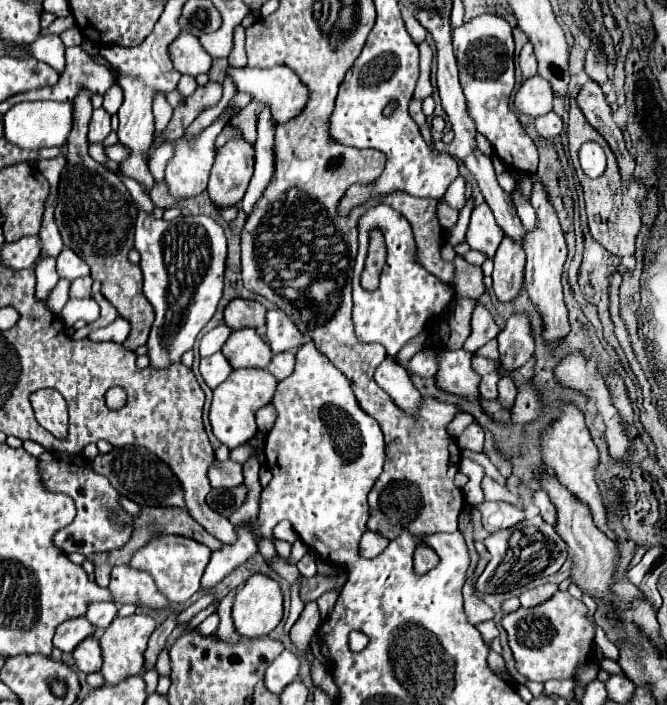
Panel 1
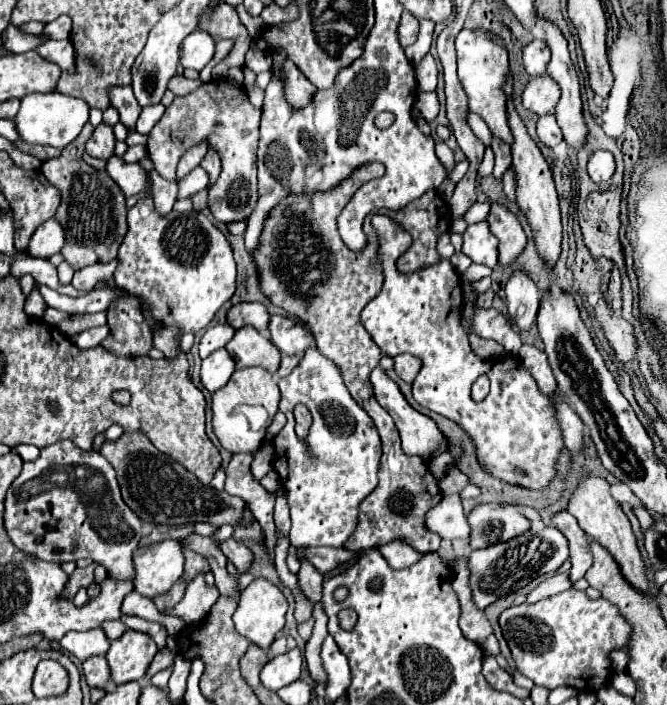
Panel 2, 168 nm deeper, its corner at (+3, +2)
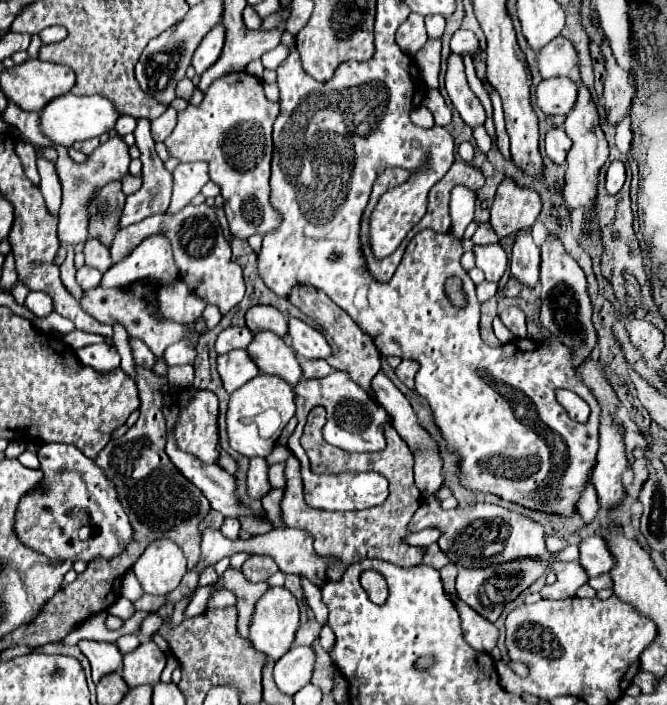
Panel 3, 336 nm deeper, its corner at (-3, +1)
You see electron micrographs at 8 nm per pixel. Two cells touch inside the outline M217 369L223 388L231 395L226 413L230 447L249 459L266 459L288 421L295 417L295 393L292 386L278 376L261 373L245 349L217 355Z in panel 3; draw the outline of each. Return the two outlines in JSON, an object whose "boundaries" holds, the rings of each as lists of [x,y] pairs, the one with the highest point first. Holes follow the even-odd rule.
{"boundaries":[[[[235,349],[217,355],[217,369],[223,388],[229,395],[261,373],[245,349]]],[[[260,373],[238,388],[229,398],[226,425],[229,445],[249,459],[263,457],[272,452],[282,430],[292,417],[295,417],[295,393],[292,386],[278,376]]]]}

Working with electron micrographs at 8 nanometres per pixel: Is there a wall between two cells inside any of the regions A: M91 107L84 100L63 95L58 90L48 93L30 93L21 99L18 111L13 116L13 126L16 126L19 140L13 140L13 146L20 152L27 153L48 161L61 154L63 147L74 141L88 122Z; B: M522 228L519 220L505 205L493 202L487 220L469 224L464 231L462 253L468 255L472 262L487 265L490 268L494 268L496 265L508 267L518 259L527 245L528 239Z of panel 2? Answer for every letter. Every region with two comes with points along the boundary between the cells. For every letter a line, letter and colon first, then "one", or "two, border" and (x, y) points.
A: two, border (19, 140), (37, 145), (53, 146), (60, 150)
B: two, border (487, 220), (489, 230), (498, 240), (497, 264)

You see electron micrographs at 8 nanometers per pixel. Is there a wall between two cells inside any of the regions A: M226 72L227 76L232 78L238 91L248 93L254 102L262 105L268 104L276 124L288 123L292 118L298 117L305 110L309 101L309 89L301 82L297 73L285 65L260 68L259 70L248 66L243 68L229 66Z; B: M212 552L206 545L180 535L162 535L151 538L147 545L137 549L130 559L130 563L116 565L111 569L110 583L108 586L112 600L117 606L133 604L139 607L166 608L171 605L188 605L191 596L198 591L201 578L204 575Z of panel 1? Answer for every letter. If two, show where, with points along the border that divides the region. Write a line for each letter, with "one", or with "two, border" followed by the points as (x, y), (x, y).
A: one
B: two, border (128, 565), (145, 571), (152, 579), (156, 588), (171, 604)

